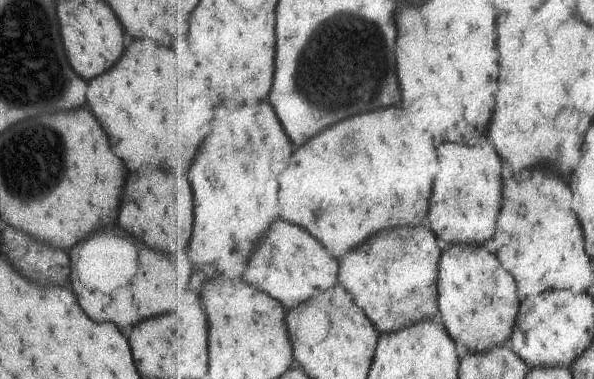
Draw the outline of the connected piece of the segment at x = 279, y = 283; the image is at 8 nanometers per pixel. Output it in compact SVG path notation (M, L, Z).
M280 218L259 243L248 264L248 283L268 291L274 299L280 299L284 307L293 310L297 305L317 298L320 293L338 285L338 261L332 259L323 243L307 229L282 221Z

